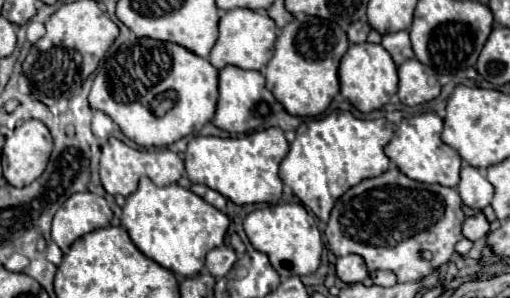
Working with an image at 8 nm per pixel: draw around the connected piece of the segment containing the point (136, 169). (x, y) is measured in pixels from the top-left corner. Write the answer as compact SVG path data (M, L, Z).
M109 138L103 148L101 148L101 168L99 168L99 176L101 176L101 184L107 190L107 194L121 194L121 196L131 196L137 190L137 182L141 176L147 176L149 180L153 180L157 186L167 186L167 184L175 184L185 172L183 160L179 158L179 154L163 148L163 150L137 150L131 146L125 146L121 140L117 138Z

